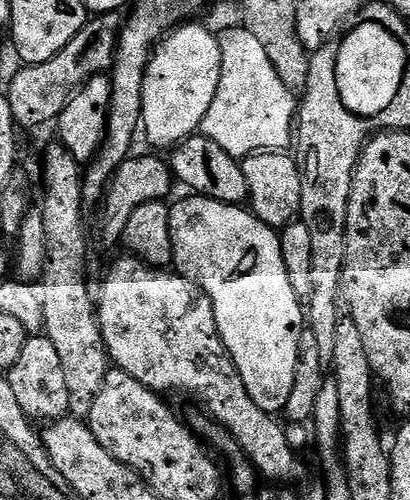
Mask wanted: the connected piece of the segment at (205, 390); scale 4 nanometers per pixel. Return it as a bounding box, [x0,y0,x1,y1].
[95,257,298,484]

